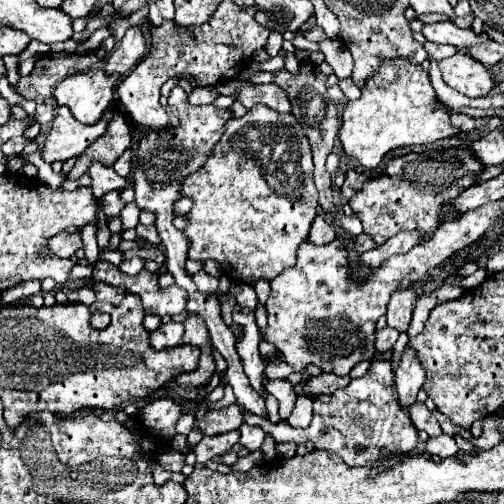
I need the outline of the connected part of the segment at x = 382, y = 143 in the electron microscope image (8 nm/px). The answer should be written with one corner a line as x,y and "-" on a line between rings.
385,59
381,63
381,67
377,69
377,73
365,83
363,95
357,101
347,101
345,111
343,111
343,125
339,131
339,139
341,139
347,155
355,157
363,167
375,169
381,163
381,159
397,147
431,143
431,141
437,141
443,137
451,137
457,131
459,129
451,125
451,113
439,101
433,85
431,85
429,73
421,65
413,65
407,59

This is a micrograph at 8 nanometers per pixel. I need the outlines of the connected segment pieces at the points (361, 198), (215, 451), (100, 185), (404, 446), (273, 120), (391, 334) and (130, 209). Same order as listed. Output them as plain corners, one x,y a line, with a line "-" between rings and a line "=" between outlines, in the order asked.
467,145
427,151
427,153
409,153
407,157
393,157
387,161
385,171
369,179
357,195
349,201
353,215
361,219
363,229
375,243
385,243
389,237
401,231
419,231
423,237
419,245
427,243
441,221
459,219
459,213
441,213
451,199
461,195
467,187
475,185
485,171
485,165
469,151
=
229,431
223,435
215,435
215,437
203,437
197,443
195,455
197,455
197,463
207,463
211,457
227,453
235,443
239,441
239,431
=
93,163
89,167
89,175
93,179
91,189
93,189
93,195
97,199
101,199
109,191
121,191
121,189
127,187
127,179
117,175
113,171
113,167
107,167
107,165
101,165
101,163
=
371,361
371,367
367,369
367,373
363,377
351,379
351,383
347,387
337,389
333,395
317,395
317,399
313,403
313,421
305,429
293,429
285,421
281,421
281,423
275,425
269,419
259,417
250,412
245,412
245,422
249,425
261,427
275,441
295,443
295,445
305,445
307,441
311,441
313,447
325,447
329,453
335,453
337,457
341,457
347,465
373,465
373,467
377,467
377,463
383,457
401,457
401,455
407,455
409,451
413,451
417,447
417,439
419,439
417,429
413,427
409,415
405,415
401,411
399,401
393,397
391,385
393,385
391,363
389,361
=
261,103
251,107
243,117
229,119
229,123
225,123
225,133
205,161
205,167
185,177
181,197
193,199
193,207
187,213
187,227
183,229
189,239
189,259
215,259
231,279
249,285
259,279
275,279
295,263
297,247
307,241
317,211
319,197
313,183
311,147
301,131
301,123
297,123
293,115
277,113
=
385,327
385,329
377,331
375,349
377,349
379,353
385,353
385,351
389,351
389,349
395,345
397,337
399,337
399,331
397,331
397,329
391,329
391,327
=
129,203
123,211
121,211
121,221
123,221
123,229
133,229
139,223
139,207
135,203

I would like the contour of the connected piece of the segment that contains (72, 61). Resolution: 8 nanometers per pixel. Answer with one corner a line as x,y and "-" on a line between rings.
97,49
97,51
85,53
85,55
79,55
79,53
47,53
47,55
43,55
43,57
39,57
37,63
35,63
33,73
27,75
27,77
21,77
19,83
17,83
17,87
15,87
17,93
21,93
24,98
33,100
37,104
37,113
35,113
35,117
31,117
31,119
33,119
33,121
39,121
41,125
47,125
47,123
53,119
53,115
55,115
53,91
55,91
57,83
63,81
65,77
73,75
73,73
87,71
87,69
93,67
97,61
101,61
105,55
107,55
107,53
105,53
103,49

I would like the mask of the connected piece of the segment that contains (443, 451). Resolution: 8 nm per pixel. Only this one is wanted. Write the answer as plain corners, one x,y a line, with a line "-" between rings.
443,433
441,437
429,439
427,441
427,453
429,455
439,455
439,457
451,457
459,451
457,443
455,443
455,435

